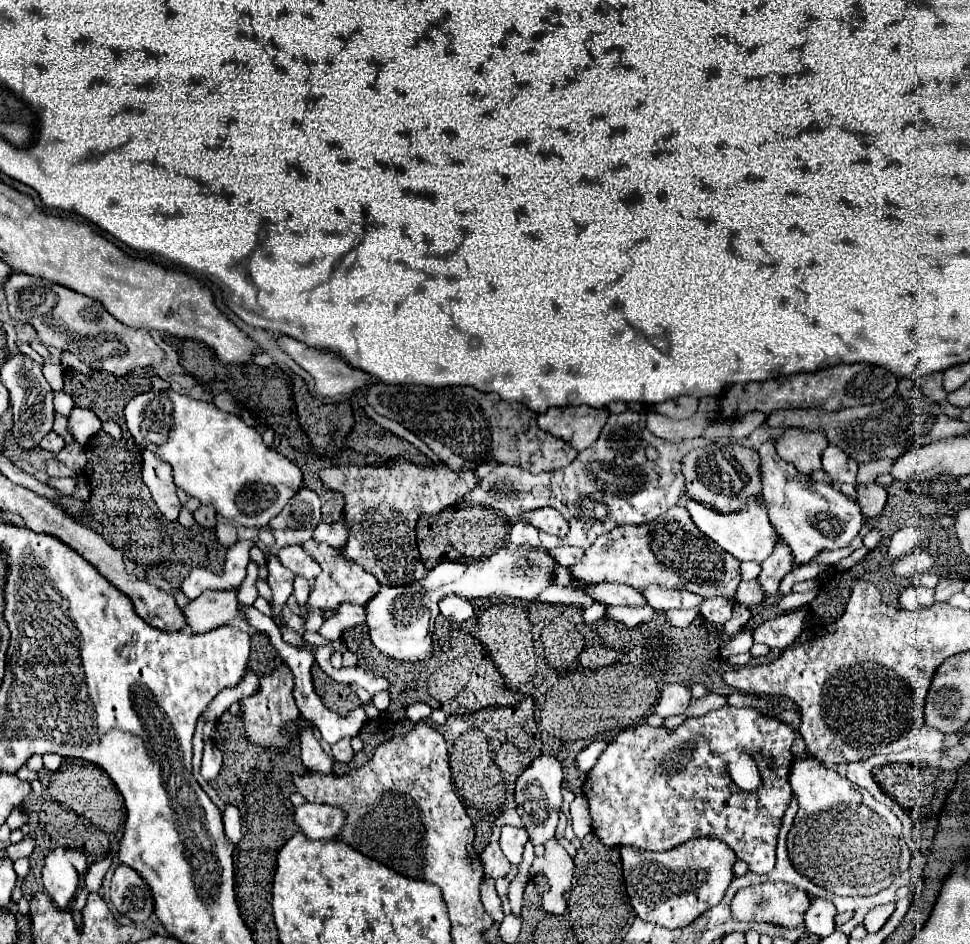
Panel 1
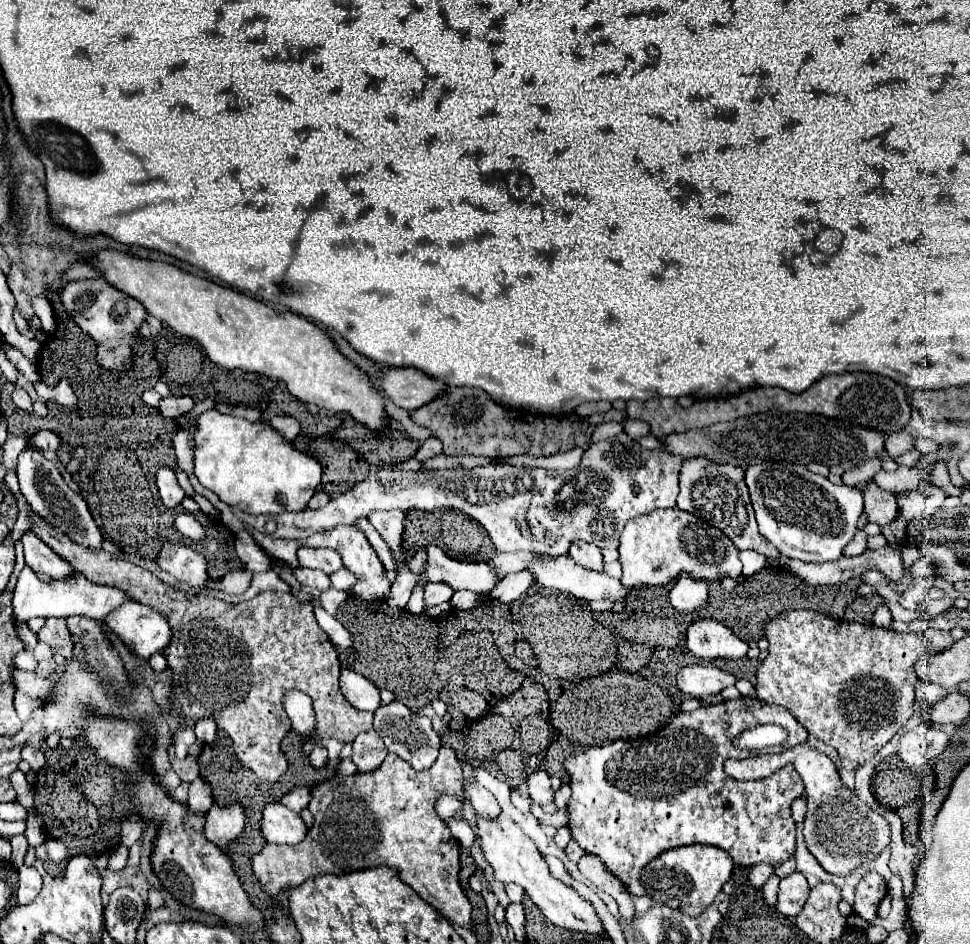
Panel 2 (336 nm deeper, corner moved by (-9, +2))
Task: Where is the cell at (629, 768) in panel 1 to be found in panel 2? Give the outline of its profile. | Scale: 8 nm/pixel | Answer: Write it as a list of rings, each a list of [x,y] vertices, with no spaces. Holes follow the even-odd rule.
[[[739,697],[735,701],[723,701],[719,705],[707,705],[707,707],[699,707],[697,711],[693,713],[679,713],[667,727],[655,731],[653,735],[645,735],[645,737],[639,737],[639,739],[619,739],[619,741],[613,741],[605,747],[589,747],[587,751],[583,753],[573,753],[565,759],[565,769],[569,773],[569,785],[571,785],[571,799],[567,801],[567,813],[569,813],[569,831],[571,831],[571,837],[573,841],[579,843],[579,847],[585,851],[585,853],[591,853],[595,857],[599,857],[603,861],[603,865],[607,867],[607,871],[611,875],[615,875],[621,885],[631,893],[631,895],[647,895],[643,885],[639,883],[639,875],[641,875],[641,869],[653,861],[659,853],[665,853],[667,849],[675,849],[675,847],[683,847],[683,845],[693,845],[693,843],[703,843],[703,845],[715,845],[715,847],[721,847],[725,849],[731,859],[737,863],[737,865],[743,865],[743,867],[751,867],[755,863],[769,863],[769,865],[775,865],[775,863],[781,863],[785,859],[791,859],[795,855],[795,823],[791,819],[791,803],[799,797],[805,795],[805,789],[803,789],[803,781],[801,777],[795,773],[793,765],[785,765],[781,769],[777,769],[773,775],[769,775],[767,779],[759,779],[759,781],[737,781],[733,777],[729,777],[725,771],[723,771],[723,763],[727,759],[733,757],[733,737],[737,737],[737,733],[743,733],[745,729],[753,729],[757,725],[765,725],[765,723],[775,723],[775,725],[781,725],[789,731],[785,743],[781,745],[773,745],[769,747],[771,753],[783,753],[787,747],[793,747],[797,743],[805,743],[807,741],[807,731],[799,725],[799,721],[783,707],[777,707],[777,705],[767,705],[759,699],[753,699],[753,697]]]

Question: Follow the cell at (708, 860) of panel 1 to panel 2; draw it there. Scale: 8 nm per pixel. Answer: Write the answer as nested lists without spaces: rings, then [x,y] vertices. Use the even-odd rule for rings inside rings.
[[[687,845],[673,851],[669,849],[651,861],[641,873],[641,883],[653,901],[679,909],[689,917],[697,917],[715,899],[723,883],[731,879],[731,873],[733,859],[723,849],[713,845]]]

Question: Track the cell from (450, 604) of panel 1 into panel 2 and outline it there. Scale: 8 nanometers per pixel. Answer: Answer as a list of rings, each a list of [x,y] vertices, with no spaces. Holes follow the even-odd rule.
[[[427,583],[425,593],[423,593],[423,603],[425,603],[425,607],[447,603],[453,597],[453,593],[455,591],[445,583]]]

